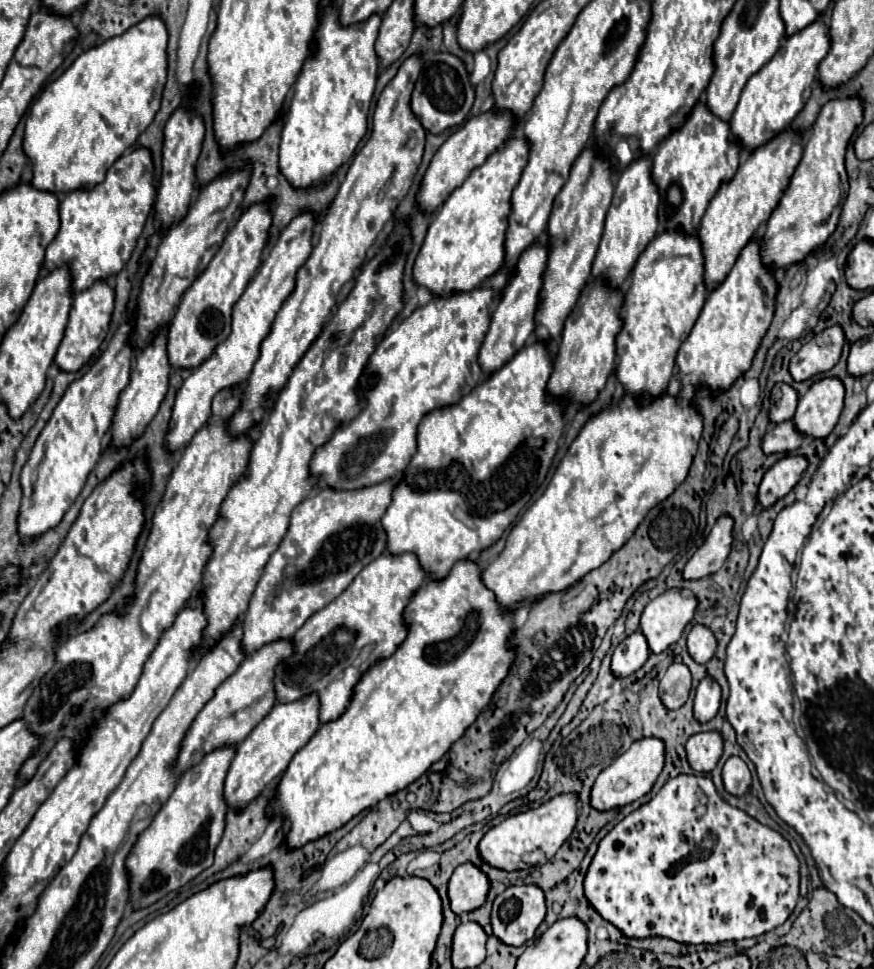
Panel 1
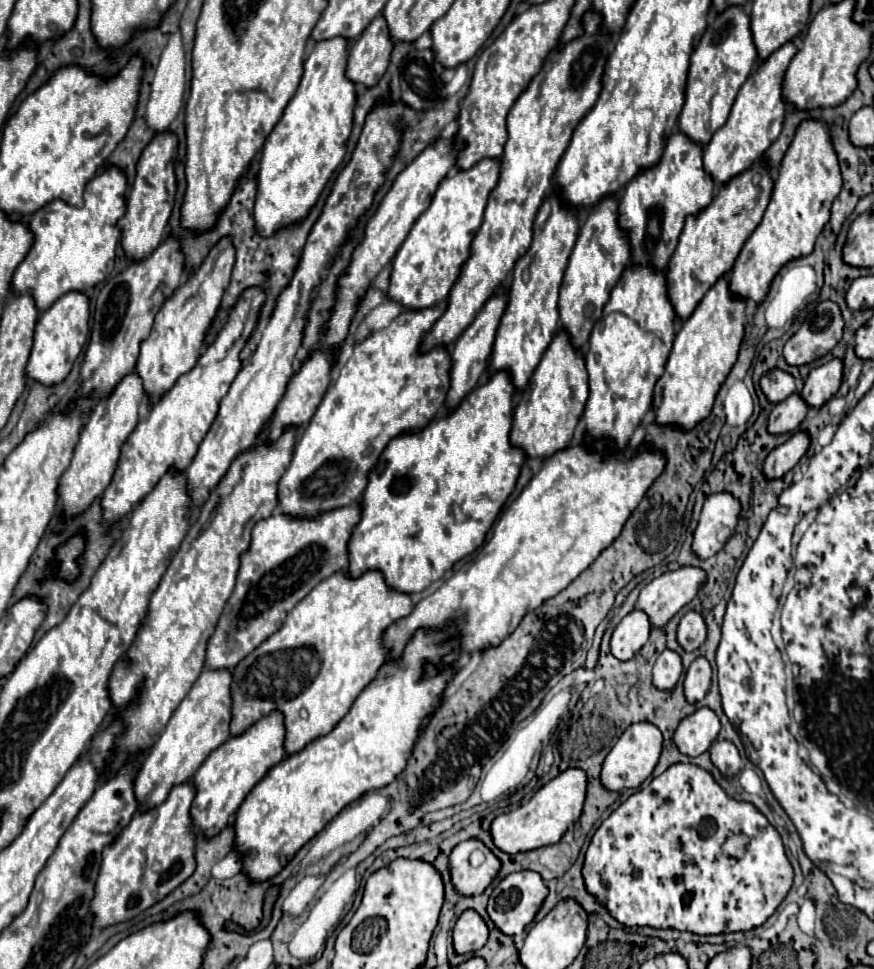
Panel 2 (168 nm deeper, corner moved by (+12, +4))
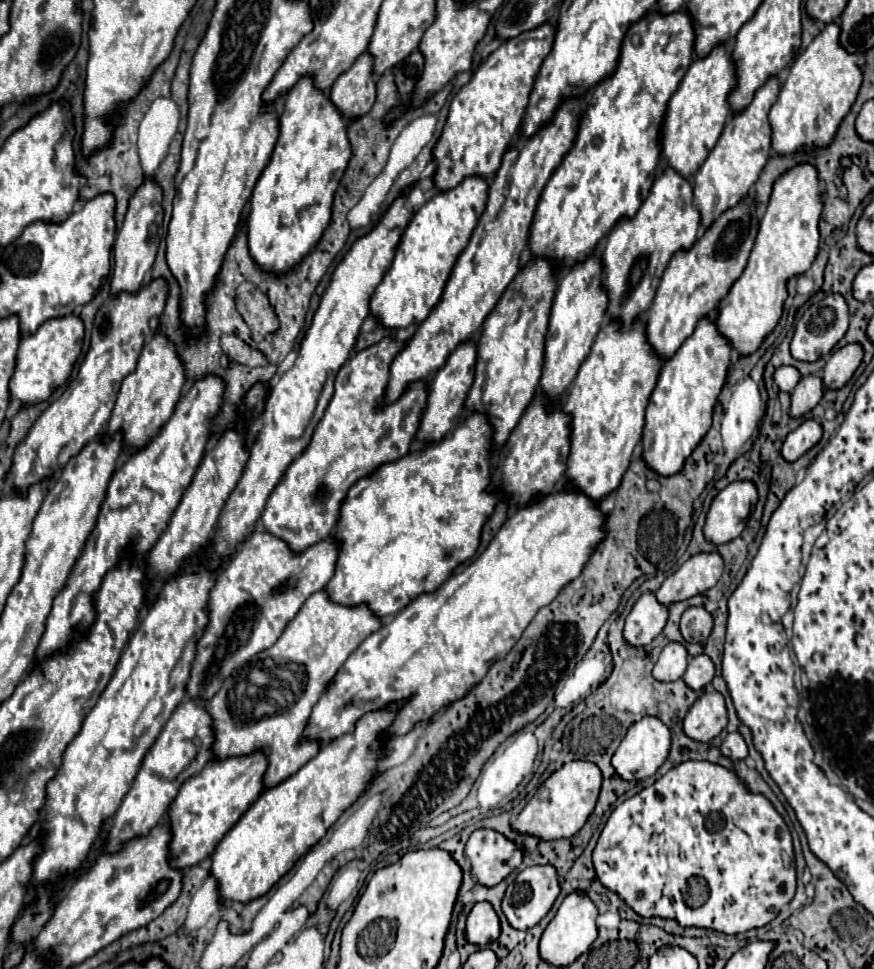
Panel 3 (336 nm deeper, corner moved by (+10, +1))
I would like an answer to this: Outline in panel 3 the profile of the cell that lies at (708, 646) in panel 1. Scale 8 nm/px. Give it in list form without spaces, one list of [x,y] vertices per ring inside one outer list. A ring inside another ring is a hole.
[[[692,606],[682,614],[680,620],[680,632],[686,642],[690,644],[702,644],[712,632],[712,616],[700,606]]]

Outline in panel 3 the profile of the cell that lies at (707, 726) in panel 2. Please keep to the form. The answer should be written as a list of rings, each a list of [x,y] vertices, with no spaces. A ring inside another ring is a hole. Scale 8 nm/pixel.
[[[704,692],[684,716],[684,734],[696,742],[710,742],[728,724],[724,698],[718,692]]]

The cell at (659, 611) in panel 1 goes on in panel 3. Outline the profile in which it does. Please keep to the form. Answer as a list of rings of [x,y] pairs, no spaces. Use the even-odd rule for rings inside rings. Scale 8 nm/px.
[[[696,554],[688,558],[680,570],[668,576],[662,586],[654,592],[656,600],[664,606],[688,600],[692,596],[704,594],[716,586],[722,576],[722,558],[718,554]]]

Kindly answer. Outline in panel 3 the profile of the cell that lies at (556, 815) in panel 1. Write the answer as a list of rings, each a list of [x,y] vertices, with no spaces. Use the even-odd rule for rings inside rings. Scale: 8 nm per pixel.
[[[568,762],[560,770],[556,770],[532,796],[532,800],[518,814],[516,822],[512,822],[512,830],[524,836],[536,836],[540,840],[552,842],[560,838],[572,838],[592,814],[596,806],[596,798],[600,792],[602,774],[592,762]]]

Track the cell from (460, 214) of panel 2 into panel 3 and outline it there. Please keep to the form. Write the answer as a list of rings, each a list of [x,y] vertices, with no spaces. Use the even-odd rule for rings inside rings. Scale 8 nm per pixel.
[[[470,176],[456,188],[434,194],[414,212],[396,248],[392,264],[370,300],[370,314],[376,316],[384,328],[406,328],[426,320],[432,308],[440,302],[448,276],[462,250],[468,246],[486,208],[486,200],[488,182],[482,176]]]

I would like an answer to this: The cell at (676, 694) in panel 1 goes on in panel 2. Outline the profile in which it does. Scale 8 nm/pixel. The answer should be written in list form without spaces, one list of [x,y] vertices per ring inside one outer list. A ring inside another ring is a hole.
[[[666,649],[658,655],[656,663],[654,663],[654,669],[652,669],[652,679],[654,679],[654,685],[658,689],[672,689],[676,685],[676,681],[680,679],[682,675],[682,661],[680,661],[680,655],[672,649]]]

